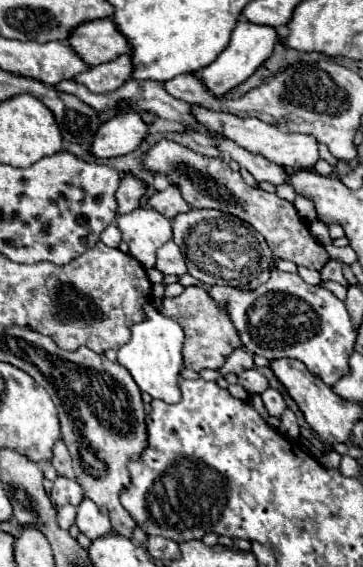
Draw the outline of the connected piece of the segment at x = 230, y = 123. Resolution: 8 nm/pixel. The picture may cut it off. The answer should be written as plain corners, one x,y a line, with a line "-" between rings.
195,106
193,110
195,110
195,118
199,118
199,122
203,122
203,126
211,126
211,130
223,130
223,134
227,134
227,138
231,138
233,142
237,142
245,150
251,150
253,154
265,156
267,160
271,160
283,168
307,170
307,168
313,168
319,160
319,142
311,134
283,132
281,128
267,124
259,118
239,118
239,116
225,114
225,112
203,110
201,106

